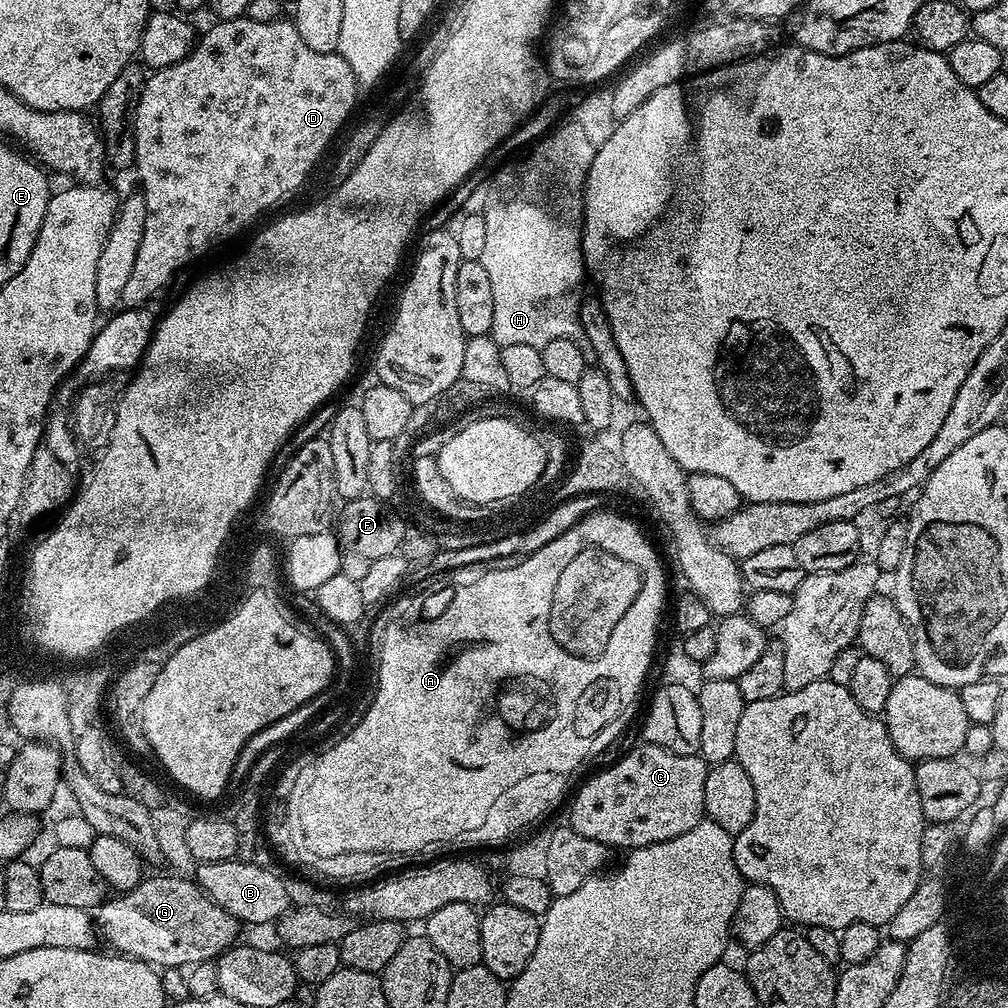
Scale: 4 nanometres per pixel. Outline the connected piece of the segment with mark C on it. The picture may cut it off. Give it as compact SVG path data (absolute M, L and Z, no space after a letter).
M640 742L637 748L630 749L617 764L602 769L597 776L590 777L580 789L575 789L571 797L570 826L575 832L582 834L582 838L602 842L612 850L645 848L651 844L666 842L670 838L678 838L678 834L694 830L694 826L698 826L705 819L704 799L709 767L708 761L699 754L674 754L662 746Z

